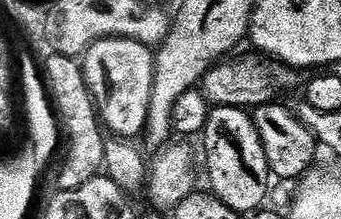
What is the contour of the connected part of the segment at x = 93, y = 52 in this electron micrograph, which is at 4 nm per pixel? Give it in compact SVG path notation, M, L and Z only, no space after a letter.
M103 37L100 41L94 41L87 48L81 58L83 78L91 97L95 100L95 107L99 114L100 122L108 130L112 129L114 136L119 139L135 139L144 132L149 117L149 103L153 95L153 83L155 82L155 53L140 41L131 41L127 37Z

